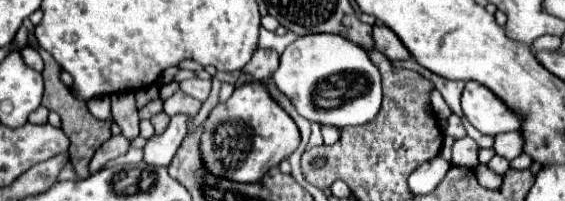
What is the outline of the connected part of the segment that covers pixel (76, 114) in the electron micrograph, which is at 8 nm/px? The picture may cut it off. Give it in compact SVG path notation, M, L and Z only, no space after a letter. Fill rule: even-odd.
M30 31L28 33L28 43L40 53L40 57L44 59L44 71L42 71L42 77L44 77L44 99L42 99L42 105L50 111L56 111L62 119L62 131L68 135L70 139L70 149L68 149L68 155L70 155L70 163L76 171L76 175L80 179L88 177L88 163L92 159L92 155L96 153L96 149L106 141L110 139L110 125L112 125L112 119L110 121L100 121L96 117L90 115L88 107L86 107L86 101L78 101L72 97L72 93L68 91L68 87L60 81L60 65L50 57L48 51L44 51L40 45L38 45L38 39L34 37L34 33Z

